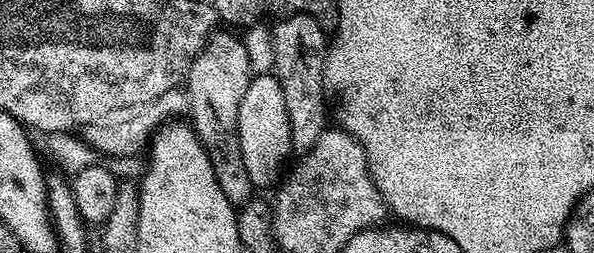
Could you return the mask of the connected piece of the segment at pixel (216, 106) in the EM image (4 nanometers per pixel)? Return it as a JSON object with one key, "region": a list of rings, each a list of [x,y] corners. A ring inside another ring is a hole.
{"region":[[[215,29],[201,52],[190,61],[190,69],[184,79],[184,93],[188,99],[189,125],[193,126],[204,152],[208,152],[208,160],[212,160],[216,184],[220,184],[220,192],[228,196],[234,207],[241,208],[256,190],[248,180],[244,156],[240,156],[238,135],[238,105],[240,100],[244,100],[252,73],[243,39],[226,30]]]}

